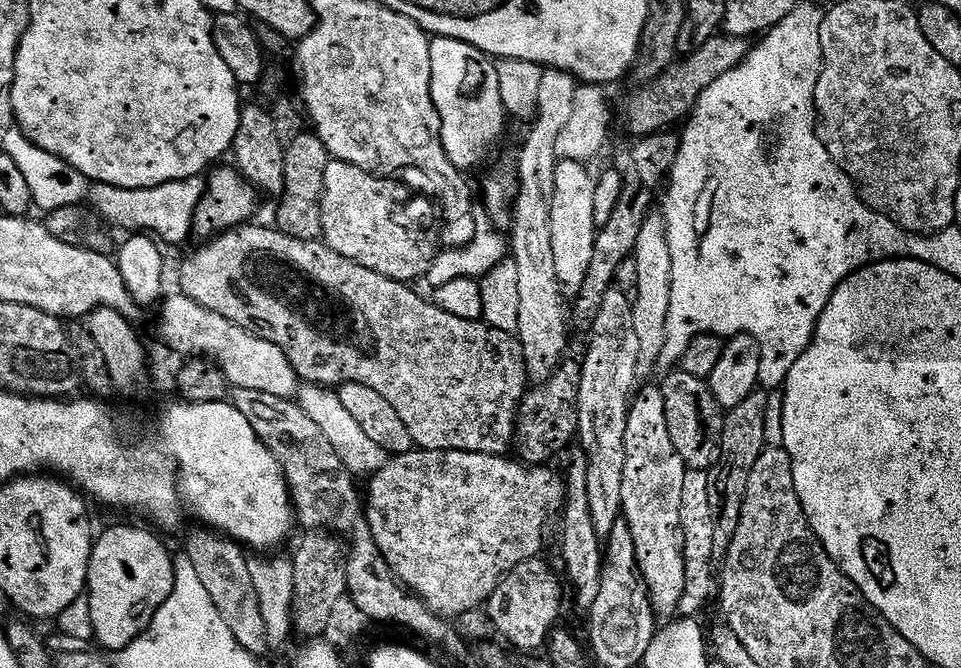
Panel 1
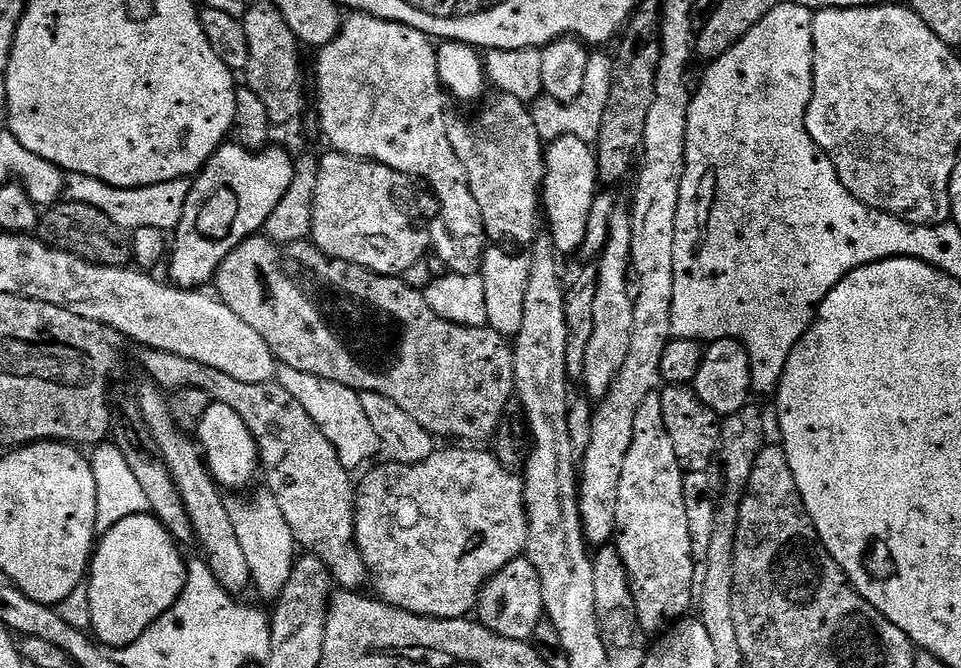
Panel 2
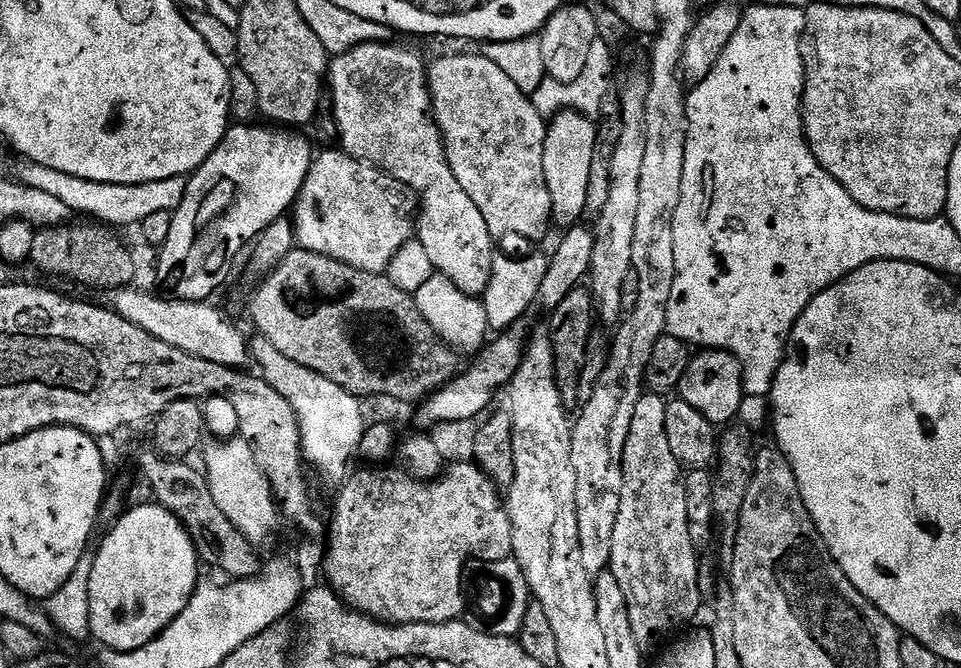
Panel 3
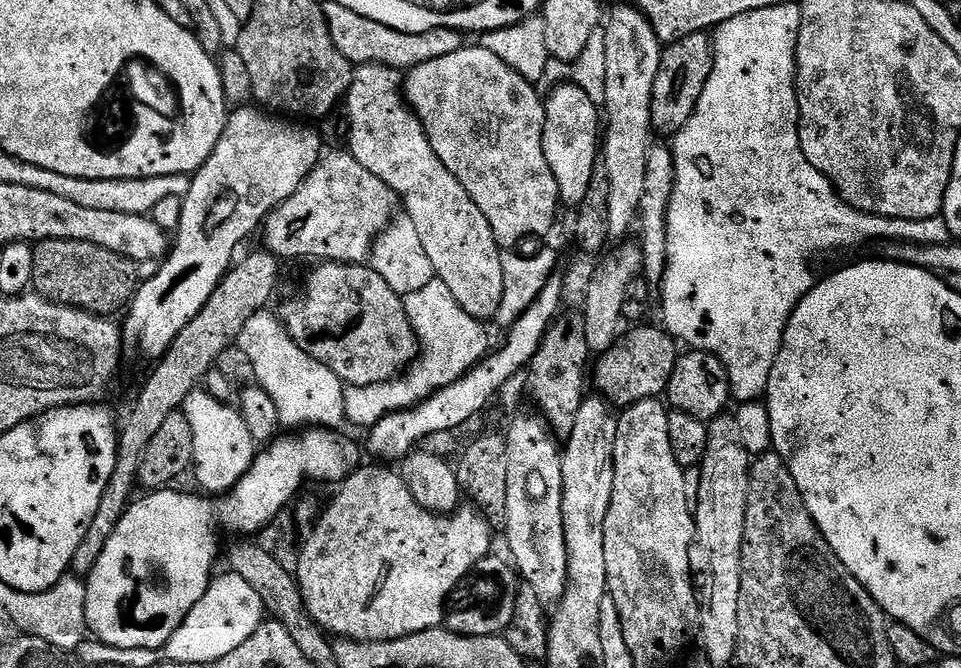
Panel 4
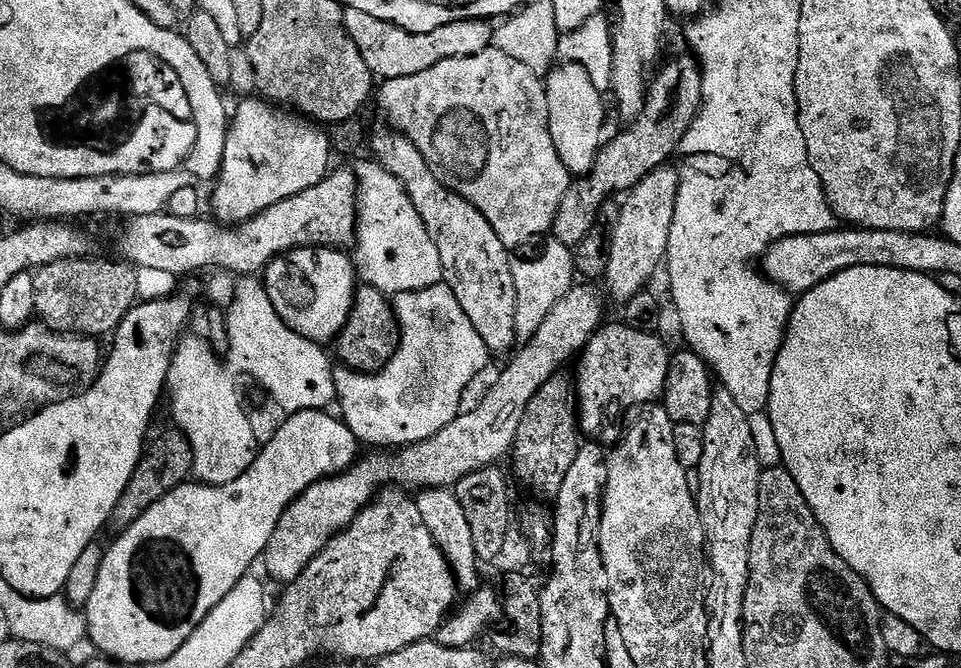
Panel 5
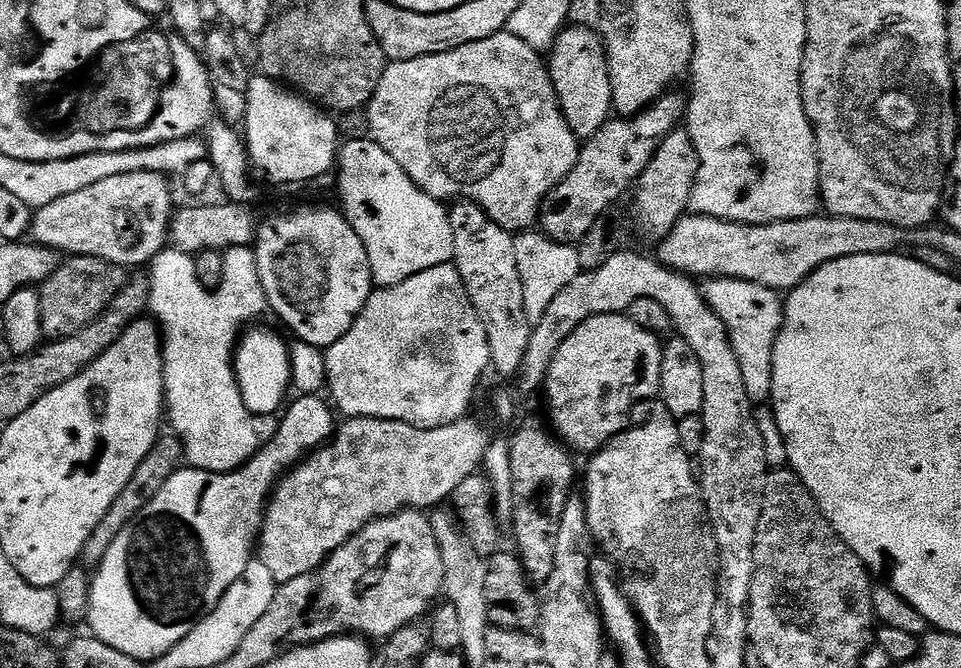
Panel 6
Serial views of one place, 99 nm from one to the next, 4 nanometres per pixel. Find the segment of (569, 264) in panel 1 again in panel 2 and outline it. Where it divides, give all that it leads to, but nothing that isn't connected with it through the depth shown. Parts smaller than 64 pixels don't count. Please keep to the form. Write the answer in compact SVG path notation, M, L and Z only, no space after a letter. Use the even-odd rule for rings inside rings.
M572 136L551 141L544 154L544 171L542 212L546 220L548 216L547 235L550 237L550 243L557 253L579 253L586 238L586 218L590 218L590 206L594 206L598 191L596 153L593 145Z

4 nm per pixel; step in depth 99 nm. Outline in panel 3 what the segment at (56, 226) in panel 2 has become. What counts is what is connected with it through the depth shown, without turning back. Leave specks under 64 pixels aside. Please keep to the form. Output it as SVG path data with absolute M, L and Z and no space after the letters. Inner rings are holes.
M96 222L73 223L59 228L42 228L34 238L31 263L52 276L65 276L84 288L115 294L131 285L136 276L136 260L115 236L113 229Z

